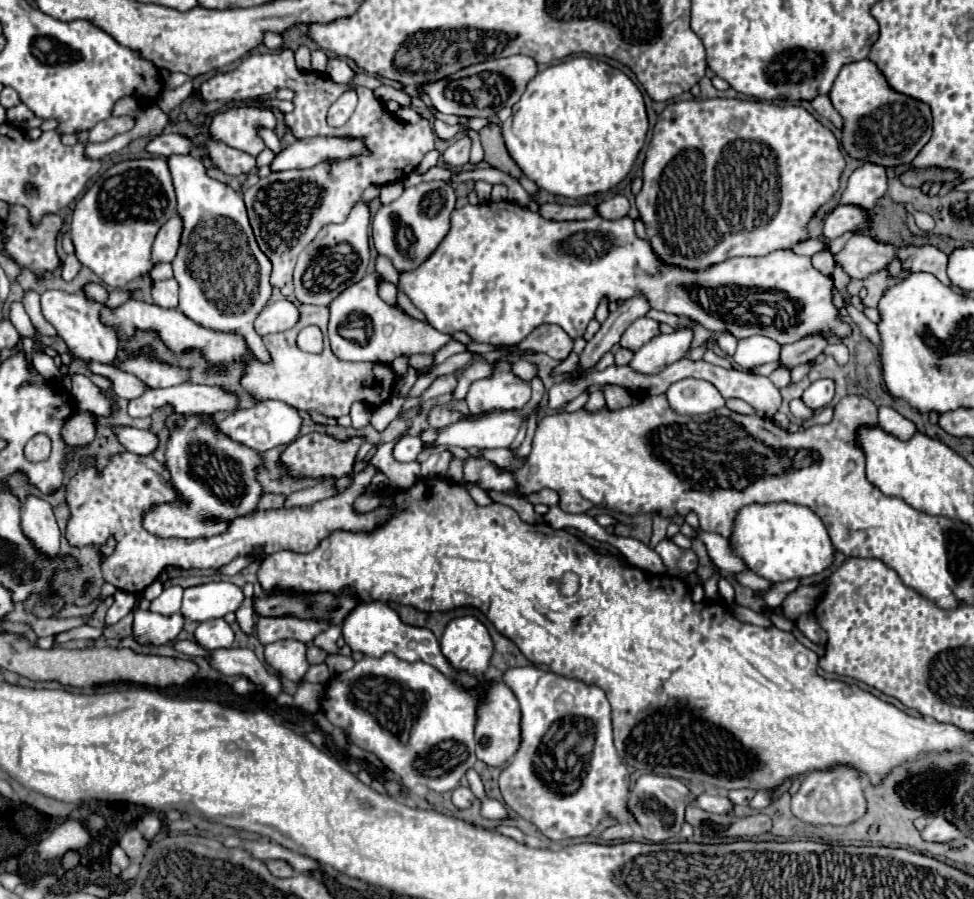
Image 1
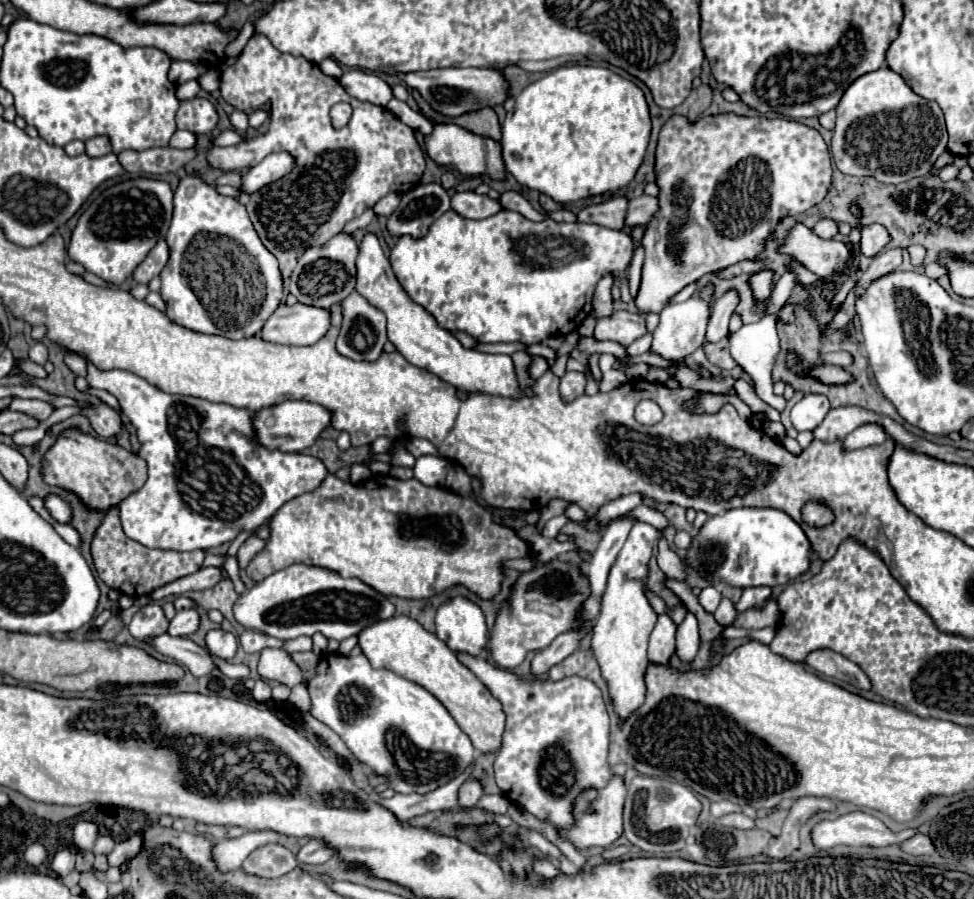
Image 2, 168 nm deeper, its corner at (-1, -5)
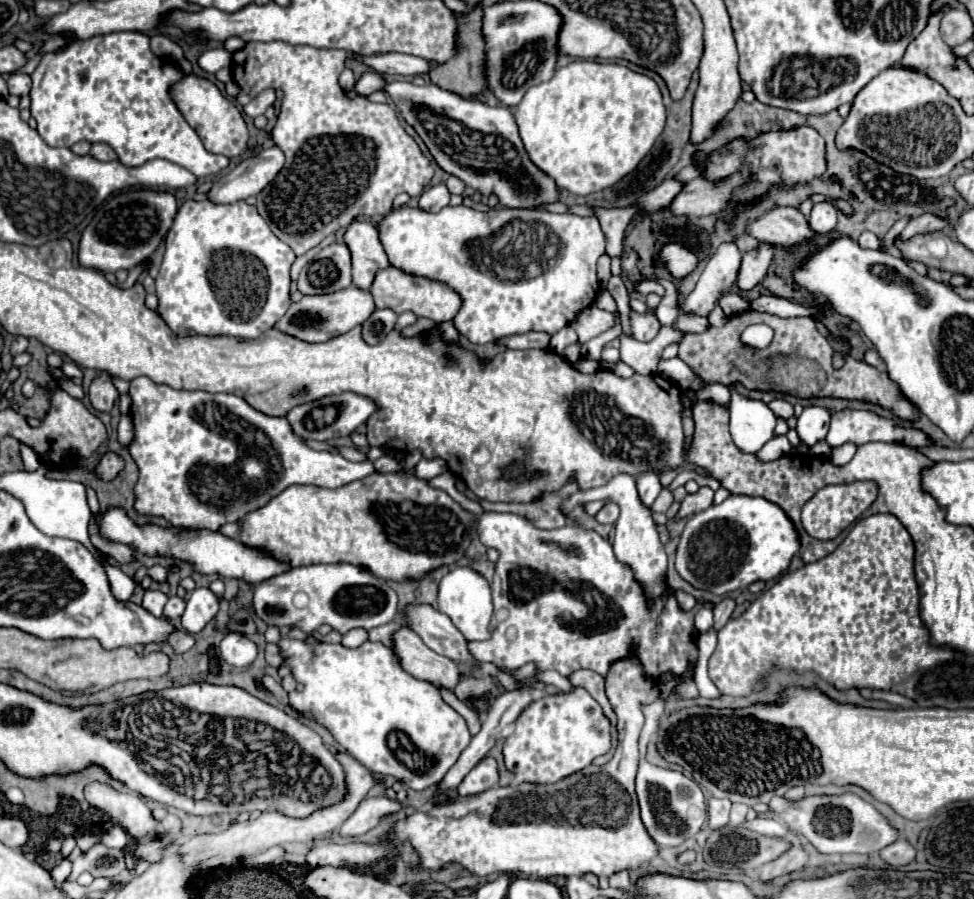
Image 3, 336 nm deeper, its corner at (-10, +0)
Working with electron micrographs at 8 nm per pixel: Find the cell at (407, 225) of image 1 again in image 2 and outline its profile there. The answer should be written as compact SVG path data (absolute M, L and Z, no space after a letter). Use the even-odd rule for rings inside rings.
M419 184L401 196L399 208L389 216L387 228L393 236L423 236L427 228L451 206L451 196L441 184Z

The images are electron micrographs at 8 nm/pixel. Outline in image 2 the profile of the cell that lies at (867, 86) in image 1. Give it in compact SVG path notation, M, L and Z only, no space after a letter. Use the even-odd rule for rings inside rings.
M883 66L877 72L857 78L845 90L837 106L837 124L833 128L833 138L831 138L831 156L835 166L849 176L873 176L879 182L899 184L929 174L935 166L935 160L949 150L947 144L949 144L949 134L939 104L937 102L931 104L931 100L925 100L919 94L915 94L897 72Z

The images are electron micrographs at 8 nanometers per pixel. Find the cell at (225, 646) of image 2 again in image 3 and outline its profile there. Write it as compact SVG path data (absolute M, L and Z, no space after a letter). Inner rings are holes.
M228 633L220 643L222 657L234 667L248 667L256 659L256 645L240 633Z

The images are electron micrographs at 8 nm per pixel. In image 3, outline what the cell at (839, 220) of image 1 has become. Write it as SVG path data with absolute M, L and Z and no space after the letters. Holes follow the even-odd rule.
M824 201L824 203L816 203L814 205L808 223L816 233L830 233L830 231L834 231L836 221L838 221L836 207Z

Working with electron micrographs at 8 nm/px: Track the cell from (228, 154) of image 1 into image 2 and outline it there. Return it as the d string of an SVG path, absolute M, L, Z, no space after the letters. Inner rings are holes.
M265 36L249 38L233 68L221 72L221 94L229 98L227 102L231 106L247 114L271 102L271 128L267 134L259 134L237 146L213 148L209 154L211 166L225 172L245 170L261 162L267 156L265 152L293 154L293 172L269 184L265 190L257 190L247 202L249 218L265 248L277 256L285 280L307 248L323 246L349 220L373 208L389 192L405 194L421 182L425 156L407 124L399 122L381 106L351 98L339 80L323 74L317 64L279 52ZM237 64L253 64L253 68L243 68L243 74L237 74ZM337 102L349 102L353 106L351 120L339 130L333 128L329 116L331 106Z

